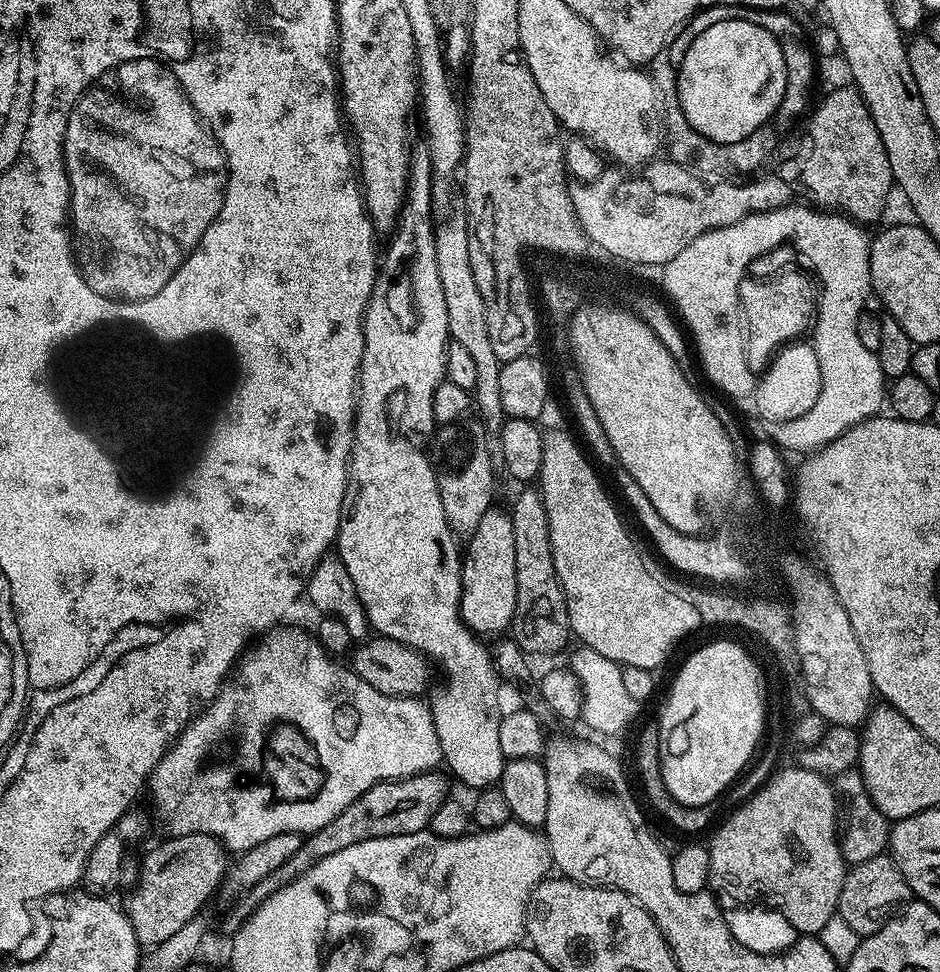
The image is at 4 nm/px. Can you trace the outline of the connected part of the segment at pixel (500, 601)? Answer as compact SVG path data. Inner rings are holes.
M496 506L482 514L472 537L466 541L466 551L462 556L460 570L460 617L477 634L500 632L509 627L516 605L516 563L514 562L514 526L507 511L499 512Z

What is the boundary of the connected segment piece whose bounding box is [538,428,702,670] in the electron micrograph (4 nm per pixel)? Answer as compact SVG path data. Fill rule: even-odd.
M552 428L543 433L542 464L538 477L538 491L544 503L552 543L554 570L568 607L568 627L571 635L575 639L577 636L583 647L598 650L602 658L610 658L614 663L627 668L638 666L656 670L675 650L676 643L683 636L688 636L696 627L701 627L699 612L684 594L671 592L658 577L648 573L631 534L624 529L611 498L600 485L599 474L580 453L581 445L577 437L572 432L571 434L560 428Z

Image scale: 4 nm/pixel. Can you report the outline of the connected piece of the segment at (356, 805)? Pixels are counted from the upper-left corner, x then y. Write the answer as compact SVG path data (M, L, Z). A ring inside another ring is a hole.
M443 771L420 772L417 776L408 776L404 780L384 780L381 784L375 784L366 794L362 794L338 818L330 818L322 830L311 833L303 841L297 853L282 866L279 866L272 874L258 882L252 888L247 889L239 898L240 901L232 908L232 913L224 920L224 928L228 934L235 934L249 918L254 909L259 906L270 894L282 886L289 884L296 876L301 876L311 864L315 864L321 856L336 854L338 850L346 850L346 846L354 846L358 842L366 842L374 838L386 838L387 836L401 836L402 834L414 834L423 832L429 827L434 814L439 808L449 803L448 780L449 777Z

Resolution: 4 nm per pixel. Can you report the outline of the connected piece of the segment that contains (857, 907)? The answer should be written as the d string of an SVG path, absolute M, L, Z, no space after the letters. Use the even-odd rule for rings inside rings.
M881 854L861 864L853 864L845 871L838 914L860 937L873 936L912 899L910 886L891 855Z

